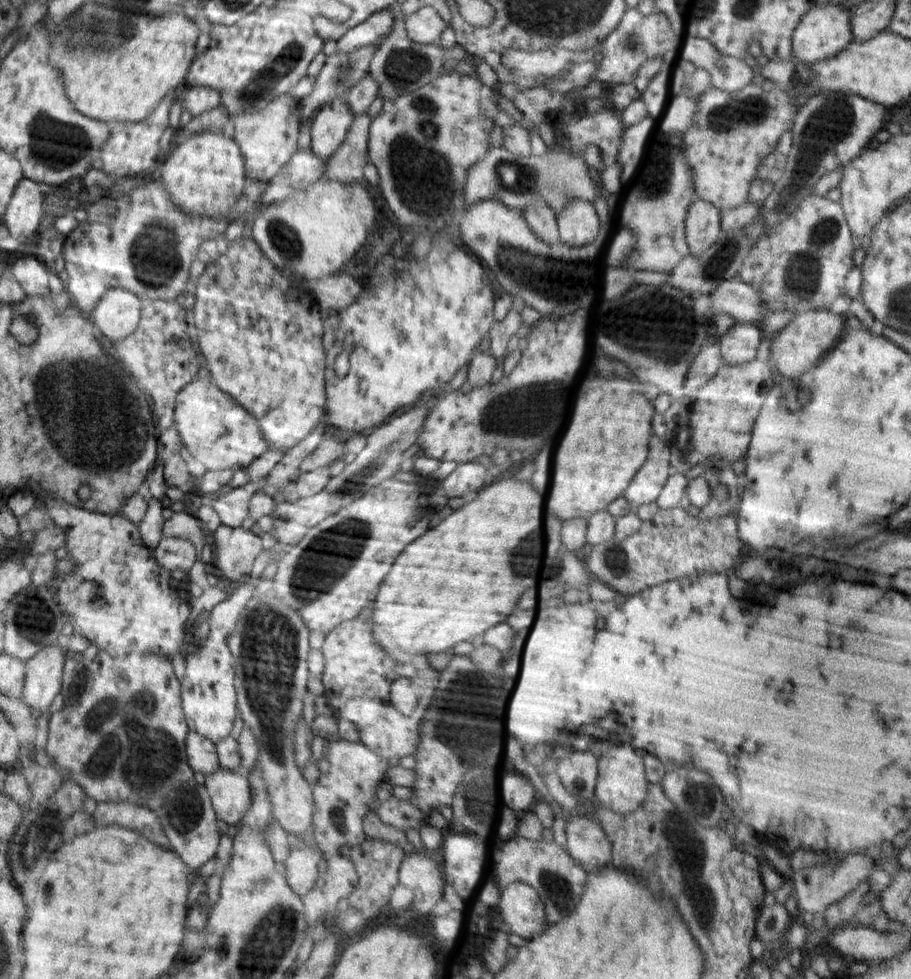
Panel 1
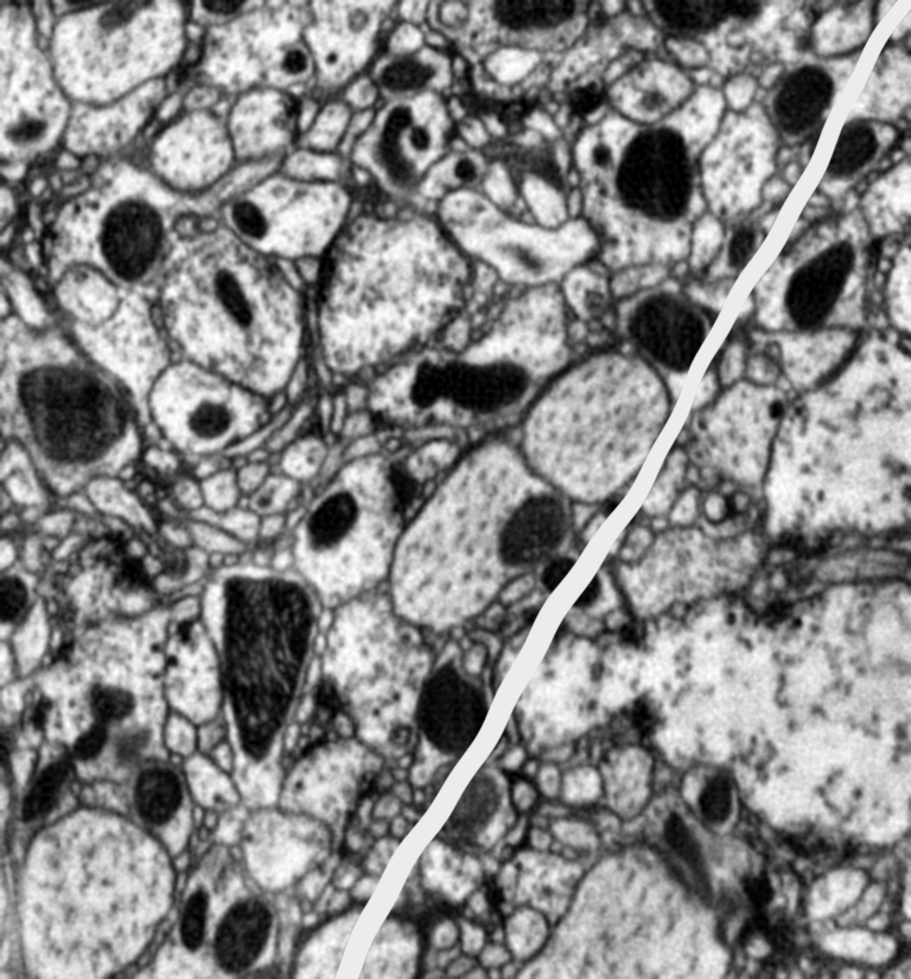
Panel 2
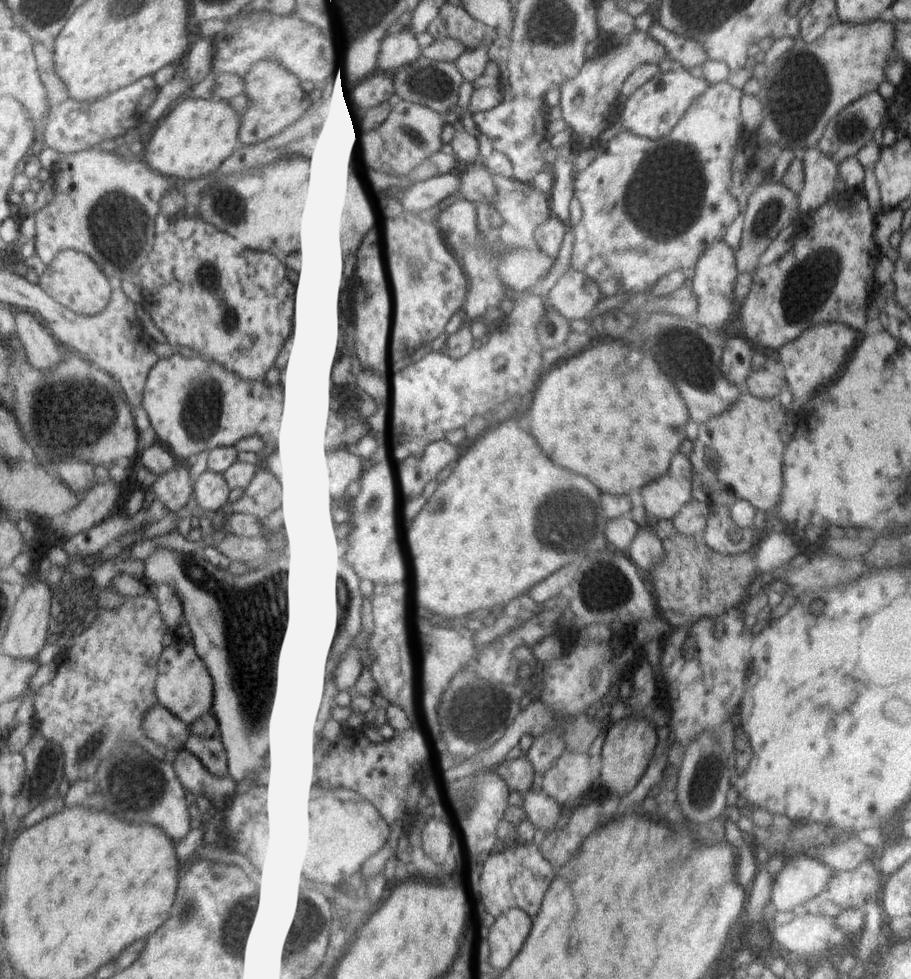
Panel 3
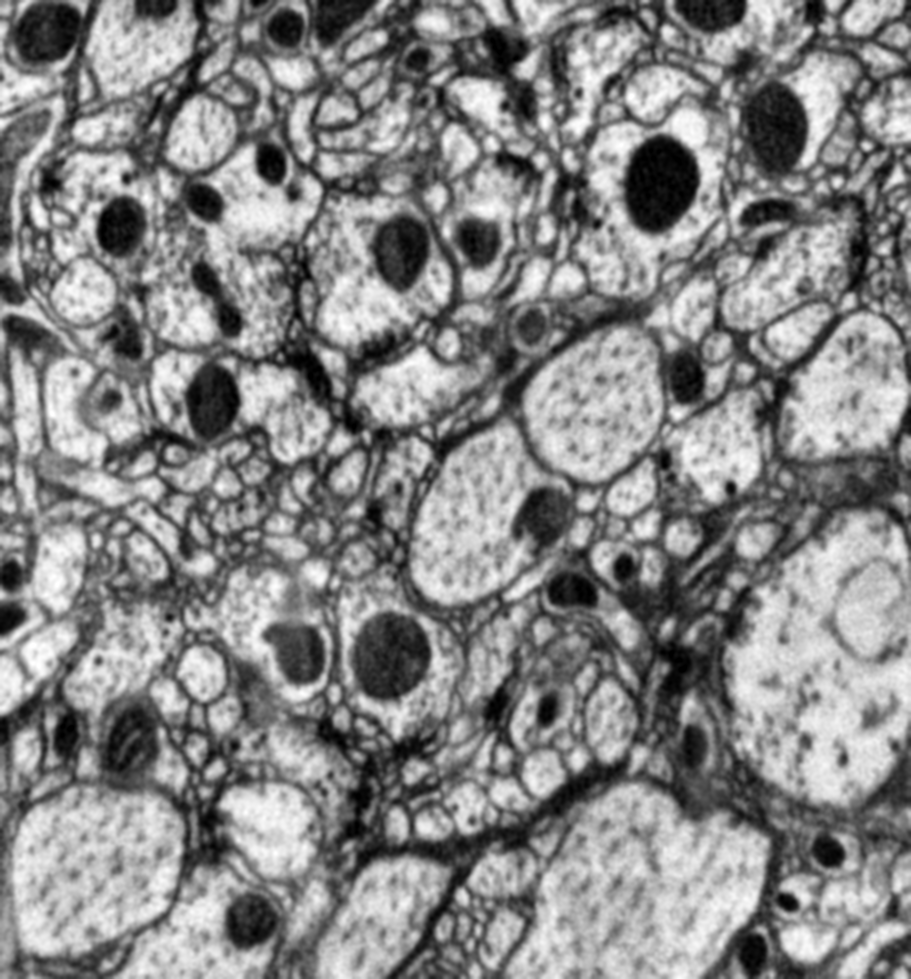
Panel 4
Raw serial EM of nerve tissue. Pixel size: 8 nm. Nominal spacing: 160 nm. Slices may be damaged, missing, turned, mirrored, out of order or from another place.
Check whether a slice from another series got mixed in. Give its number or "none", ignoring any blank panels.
none

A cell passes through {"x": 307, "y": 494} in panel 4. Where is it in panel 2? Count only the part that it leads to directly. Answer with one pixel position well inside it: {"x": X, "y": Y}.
{"x": 303, "y": 462}

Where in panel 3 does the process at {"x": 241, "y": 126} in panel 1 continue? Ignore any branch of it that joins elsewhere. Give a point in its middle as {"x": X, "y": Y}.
{"x": 276, "y": 107}

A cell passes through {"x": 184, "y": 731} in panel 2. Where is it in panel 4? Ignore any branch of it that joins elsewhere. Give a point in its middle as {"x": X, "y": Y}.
{"x": 173, "y": 705}

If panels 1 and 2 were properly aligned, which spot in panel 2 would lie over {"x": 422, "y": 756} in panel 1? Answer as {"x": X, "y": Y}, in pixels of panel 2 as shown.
{"x": 402, "y": 757}

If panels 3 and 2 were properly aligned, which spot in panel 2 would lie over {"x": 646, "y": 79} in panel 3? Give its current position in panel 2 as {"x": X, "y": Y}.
{"x": 633, "y": 60}

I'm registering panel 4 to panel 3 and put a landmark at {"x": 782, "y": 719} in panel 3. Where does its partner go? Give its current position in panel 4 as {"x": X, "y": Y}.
{"x": 772, "y": 707}

